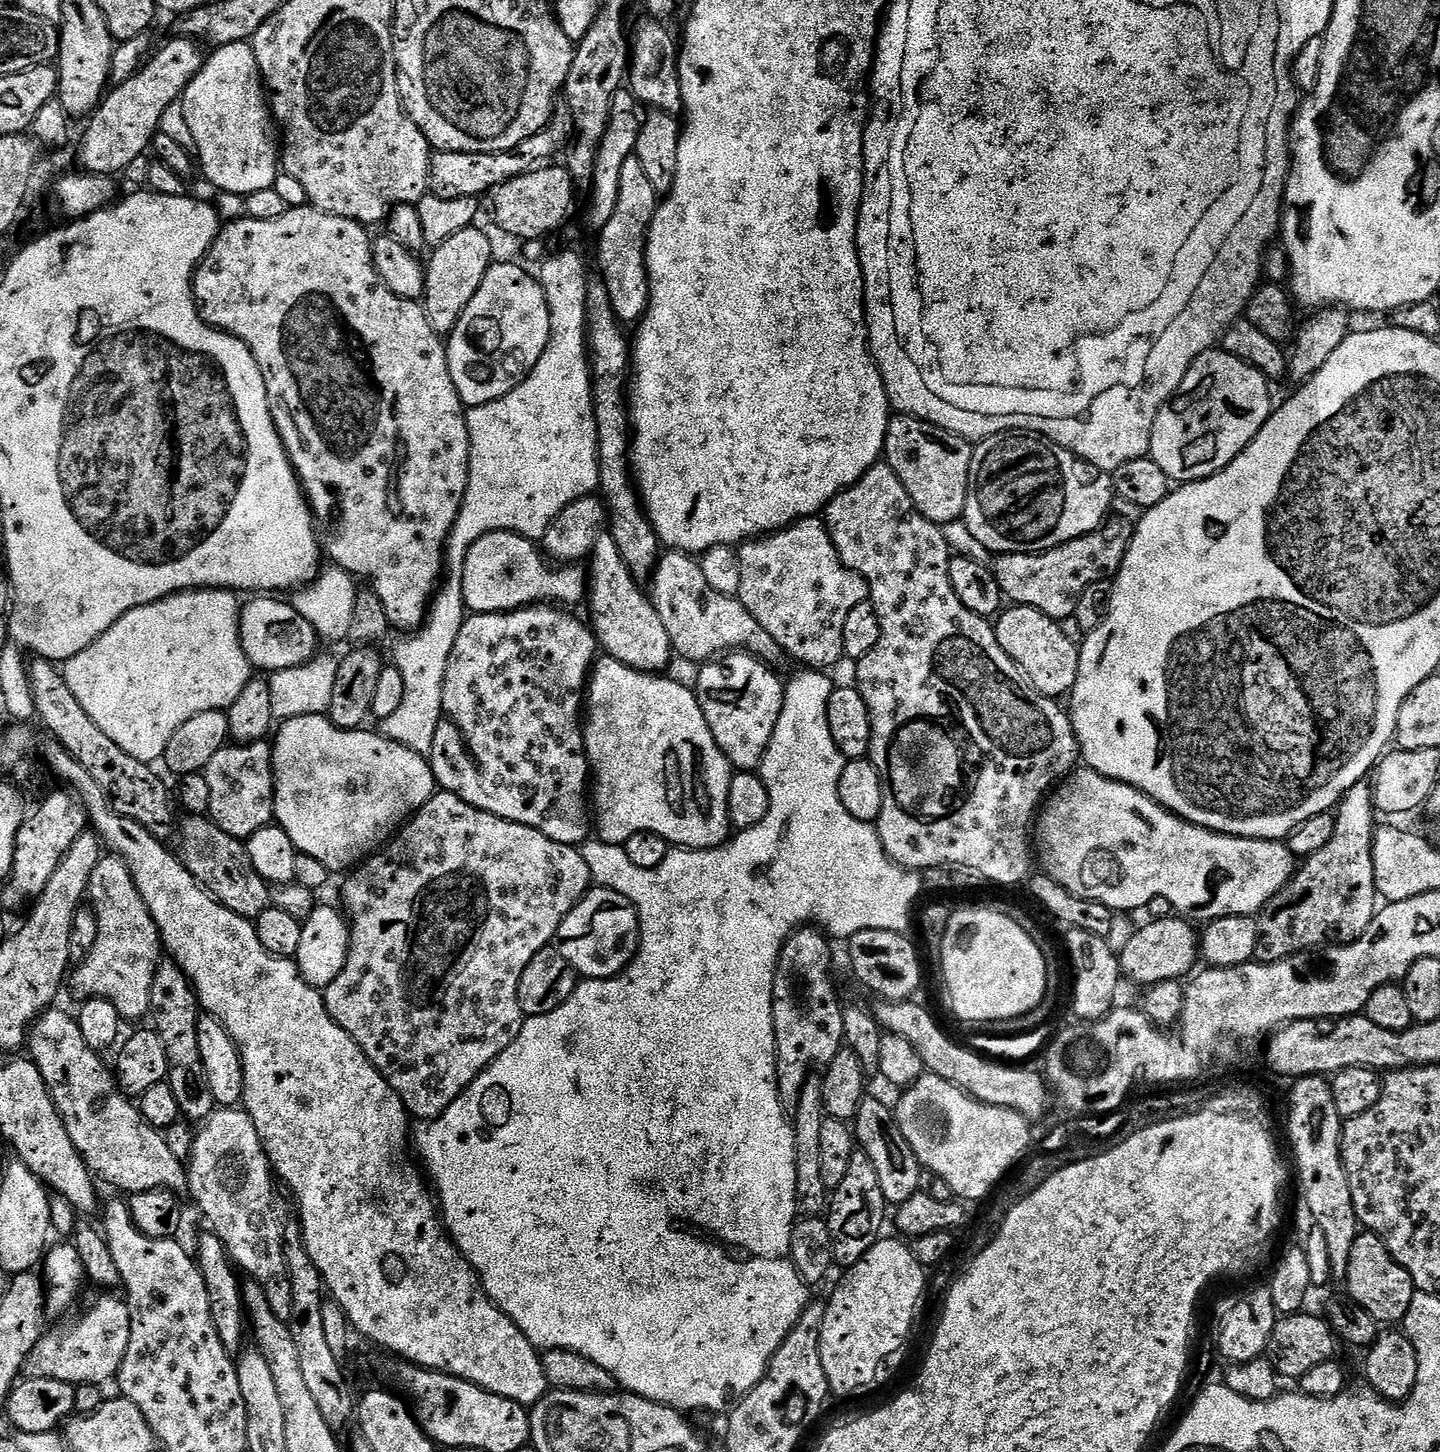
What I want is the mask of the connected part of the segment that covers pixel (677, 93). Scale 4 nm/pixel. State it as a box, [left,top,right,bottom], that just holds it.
[626,18,683,114]

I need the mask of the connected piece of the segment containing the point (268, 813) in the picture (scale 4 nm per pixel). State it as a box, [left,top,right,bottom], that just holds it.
[203,740,276,842]

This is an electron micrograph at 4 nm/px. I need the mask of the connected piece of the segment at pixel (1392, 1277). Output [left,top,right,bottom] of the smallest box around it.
[1346,1230,1418,1326]

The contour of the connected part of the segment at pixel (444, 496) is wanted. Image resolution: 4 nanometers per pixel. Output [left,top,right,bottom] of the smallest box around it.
[192,206,468,634]

